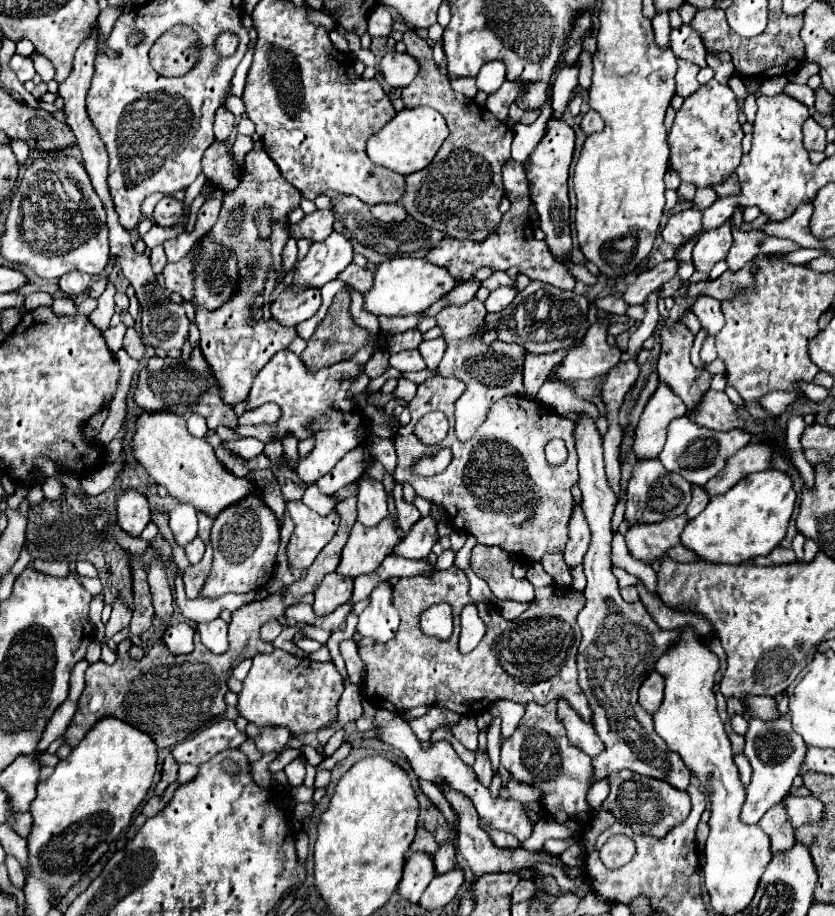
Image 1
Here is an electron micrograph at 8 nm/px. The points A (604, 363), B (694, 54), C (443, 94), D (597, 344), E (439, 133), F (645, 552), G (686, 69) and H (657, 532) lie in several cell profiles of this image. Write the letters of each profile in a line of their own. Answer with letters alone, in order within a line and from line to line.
A D
B
C
E
F H
G

